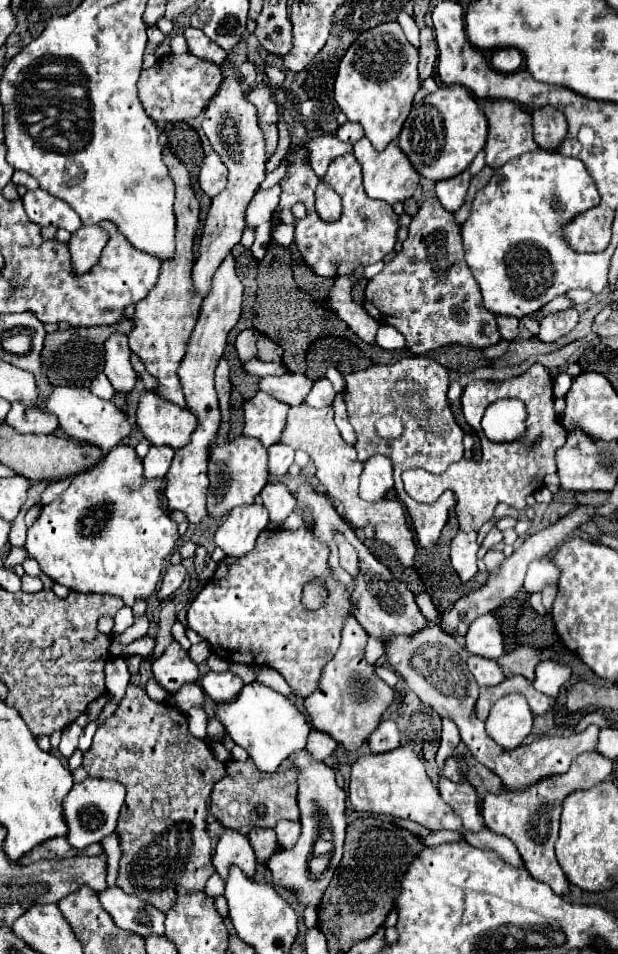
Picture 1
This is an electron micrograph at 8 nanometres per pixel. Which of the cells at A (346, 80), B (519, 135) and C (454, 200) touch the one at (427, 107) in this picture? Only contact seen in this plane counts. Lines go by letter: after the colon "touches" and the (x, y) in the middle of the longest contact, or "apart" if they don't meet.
A: touches (405, 119)
B: touches (488, 127)
C: touches (452, 176)

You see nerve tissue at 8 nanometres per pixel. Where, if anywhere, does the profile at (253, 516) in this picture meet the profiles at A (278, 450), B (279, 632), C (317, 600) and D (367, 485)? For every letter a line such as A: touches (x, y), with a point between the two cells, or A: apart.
A: apart
B: touches (252, 548)
C: apart
D: apart

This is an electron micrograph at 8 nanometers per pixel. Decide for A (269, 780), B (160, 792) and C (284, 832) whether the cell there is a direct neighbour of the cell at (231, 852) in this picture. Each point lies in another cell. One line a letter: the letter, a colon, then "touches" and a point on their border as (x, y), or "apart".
A: touches (236, 830)
B: touches (211, 860)
C: apart

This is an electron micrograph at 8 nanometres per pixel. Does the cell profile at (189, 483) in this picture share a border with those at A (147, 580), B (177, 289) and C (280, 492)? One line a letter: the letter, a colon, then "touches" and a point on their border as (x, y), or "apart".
A: touches (165, 485)
B: touches (185, 353)
C: apart

